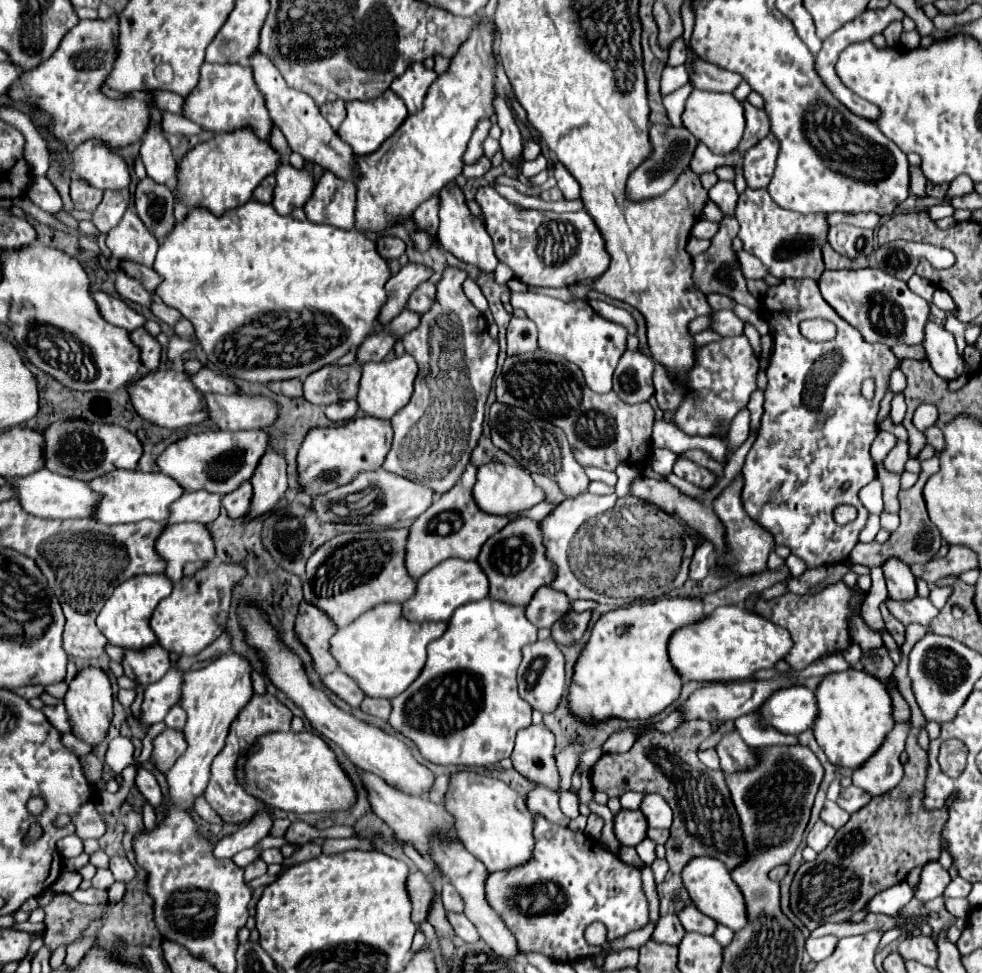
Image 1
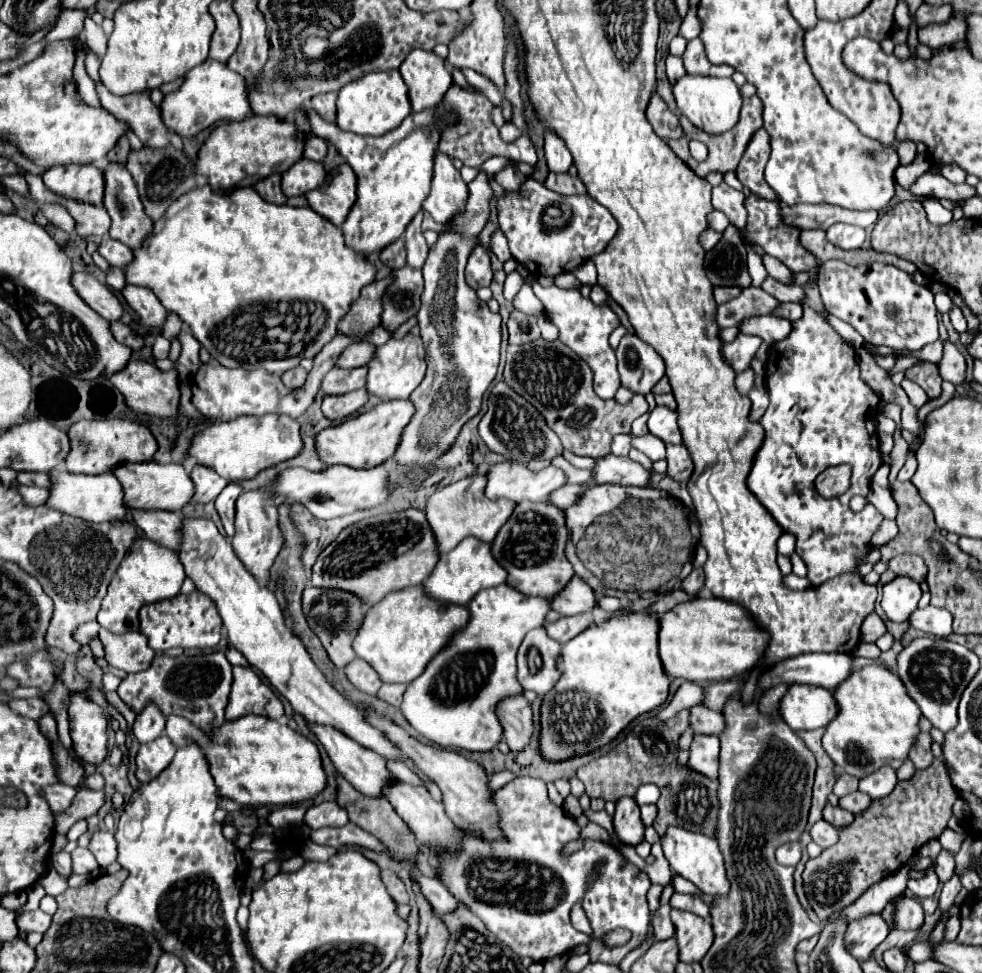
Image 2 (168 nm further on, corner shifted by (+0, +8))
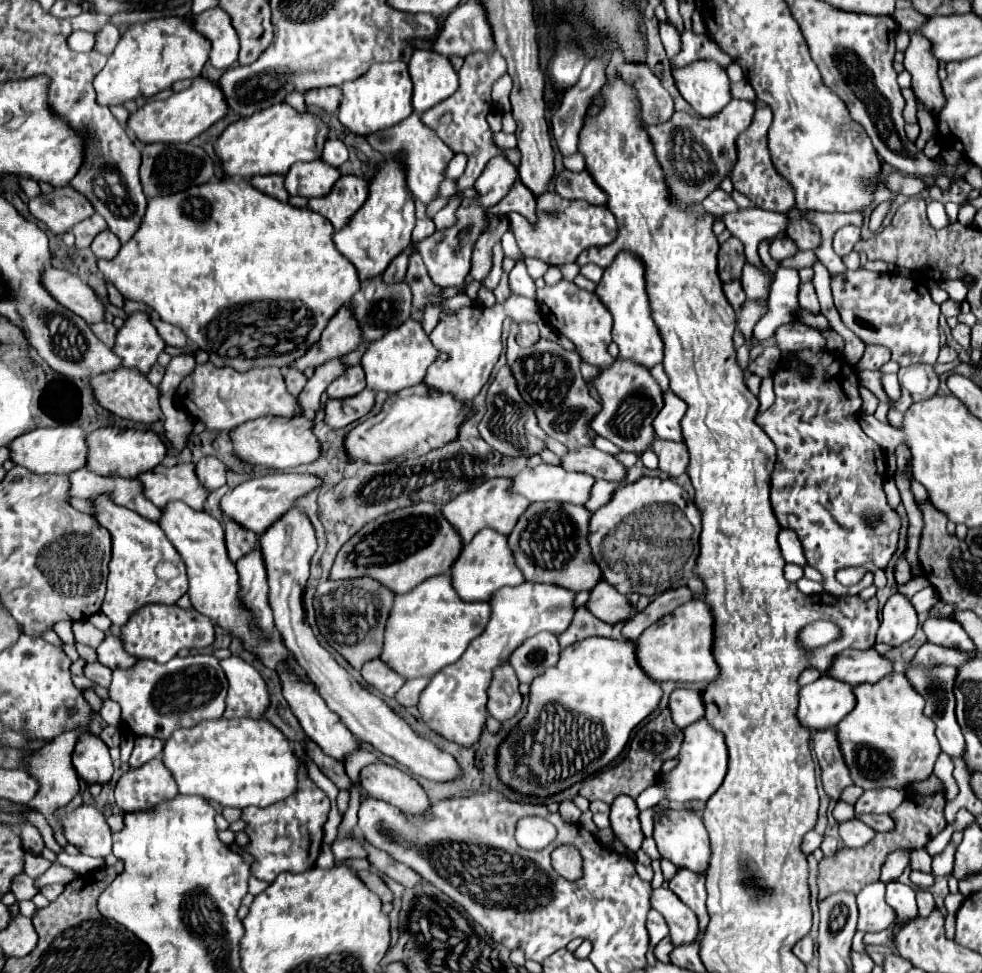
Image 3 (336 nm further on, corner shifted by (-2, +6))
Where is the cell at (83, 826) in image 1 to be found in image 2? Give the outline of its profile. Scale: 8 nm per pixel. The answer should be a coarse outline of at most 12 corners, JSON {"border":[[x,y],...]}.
{"border":[[52,784],[40,794],[54,808],[64,812],[76,794],[76,788]]}

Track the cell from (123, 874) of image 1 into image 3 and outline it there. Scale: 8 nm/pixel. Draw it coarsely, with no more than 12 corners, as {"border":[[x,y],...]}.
{"border":[[80,806],[62,826],[82,854],[112,854],[112,832],[98,808]]}

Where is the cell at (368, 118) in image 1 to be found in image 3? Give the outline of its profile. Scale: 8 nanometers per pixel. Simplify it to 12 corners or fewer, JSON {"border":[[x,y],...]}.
{"border":[[404,62],[344,82],[338,120],[370,136],[412,114]]}

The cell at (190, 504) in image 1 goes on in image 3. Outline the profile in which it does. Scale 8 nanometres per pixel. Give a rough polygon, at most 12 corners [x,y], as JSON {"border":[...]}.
{"border":[[216,456],[196,464],[196,476],[206,490],[226,484],[226,466]]}

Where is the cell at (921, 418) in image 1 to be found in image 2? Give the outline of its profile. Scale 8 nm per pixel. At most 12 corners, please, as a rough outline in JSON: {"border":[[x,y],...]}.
{"border":[[908,378],[902,380],[902,390],[916,408],[928,402],[926,392]]}

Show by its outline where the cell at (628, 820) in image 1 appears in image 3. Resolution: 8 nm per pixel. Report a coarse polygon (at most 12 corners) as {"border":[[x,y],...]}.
{"border":[[618,796],[610,808],[616,838],[636,852],[644,834],[638,806]]}

